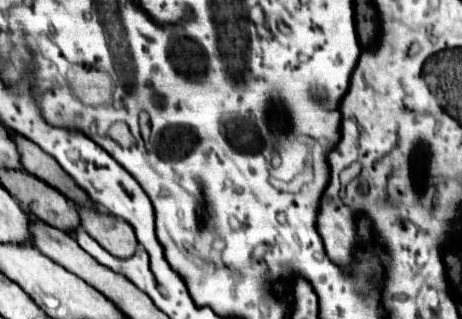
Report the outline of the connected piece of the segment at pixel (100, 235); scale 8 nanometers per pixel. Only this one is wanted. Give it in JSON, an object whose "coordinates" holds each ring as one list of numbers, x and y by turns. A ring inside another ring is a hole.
{"coordinates":[[77,207,81,213,81,225,83,229,111,255,119,259,129,259,135,253,137,247,137,237,125,221,117,221,111,215,103,213,93,213,91,209]]}

